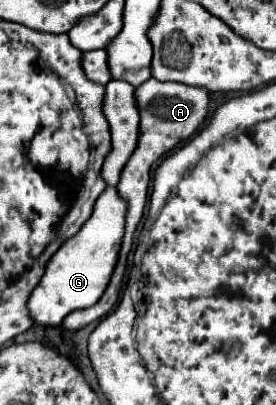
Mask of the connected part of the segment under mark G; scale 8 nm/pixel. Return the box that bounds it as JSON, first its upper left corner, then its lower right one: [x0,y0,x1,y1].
[27,188,127,326]

